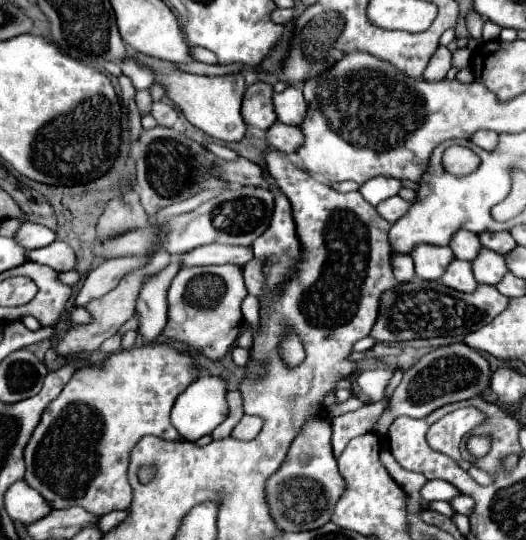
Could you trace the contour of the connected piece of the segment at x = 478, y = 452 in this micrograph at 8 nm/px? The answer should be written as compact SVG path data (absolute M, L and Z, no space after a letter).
M471 435L469 441L467 441L467 451L475 457L475 459L481 459L489 453L491 449L491 437L489 435Z

